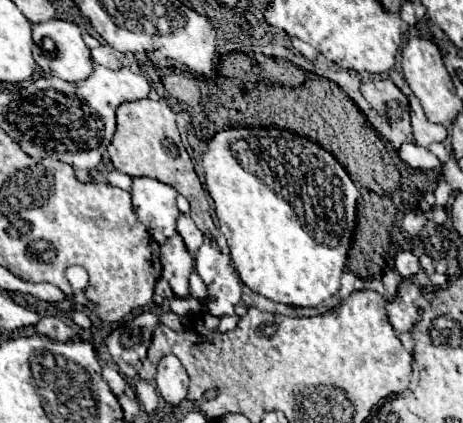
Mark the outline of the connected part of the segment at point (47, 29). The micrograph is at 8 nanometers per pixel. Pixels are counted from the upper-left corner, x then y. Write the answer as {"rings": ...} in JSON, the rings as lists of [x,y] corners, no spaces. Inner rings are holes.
{"rings":[[[52,19],[46,23],[34,25],[32,31],[34,31],[34,59],[46,75],[60,77],[70,83],[76,83],[76,81],[90,77],[90,73],[94,69],[92,59],[90,59],[90,49],[82,41],[82,33],[74,23]]]}

